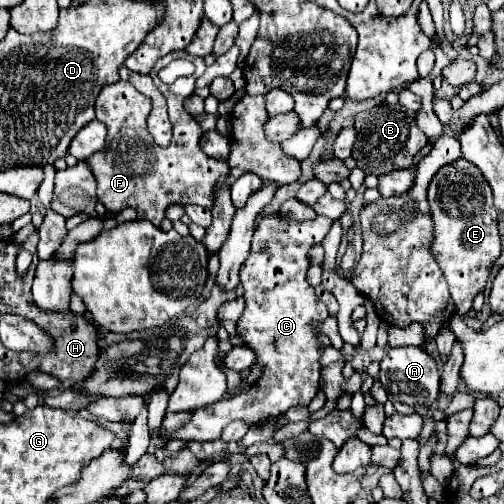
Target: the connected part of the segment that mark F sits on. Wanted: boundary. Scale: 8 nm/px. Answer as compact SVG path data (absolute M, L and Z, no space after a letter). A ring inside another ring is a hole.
M173 51L165 57L161 57L151 69L151 77L155 79L155 85L167 99L169 119L173 125L173 141L167 149L161 149L159 145L155 145L151 141L151 135L149 135L149 139L143 139L143 135L137 135L137 131L143 129L143 127L137 127L137 123L139 125L145 123L145 119L151 111L151 101L145 95L139 95L131 83L117 81L113 85L105 87L105 91L101 91L101 95L97 97L95 113L97 113L97 119L101 123L105 123L109 129L107 145L103 151L91 155L87 159L87 163L91 165L91 171L97 179L97 197L105 205L109 215L117 213L125 207L133 207L137 211L139 219L147 219L155 227L159 227L161 219L165 217L165 209L173 203L179 203L179 205L197 203L203 207L213 205L213 197L211 197L213 185L221 175L229 173L229 165L225 161L207 157L201 151L199 139L201 139L203 131L201 131L199 123L183 109L183 99L193 95L195 81L201 77L203 71L205 71L203 59L193 57L187 51ZM181 57L189 59L197 67L195 73L191 77L177 79L173 85L161 83L157 77L159 69L165 67L169 61L181 59Z

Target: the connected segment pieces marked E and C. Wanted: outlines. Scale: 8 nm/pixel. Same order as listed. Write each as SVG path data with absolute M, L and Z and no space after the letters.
M463 157L437 171L427 193L435 223L433 255L445 273L457 313L465 315L471 309L475 295L483 291L489 271L501 253L493 193L481 171Z
M279 213L261 217L249 251L249 259L241 265L241 285L245 311L237 323L239 335L245 339L247 347L255 351L257 361L265 363L263 377L257 383L231 399L221 399L213 407L203 407L195 411L191 421L181 429L167 435L169 439L197 439L211 441L221 437L227 423L243 419L249 425L265 421L267 417L283 415L289 407L307 405L319 389L319 347L315 331L309 329L309 321L323 321L329 317L325 305L317 305L319 299L315 289L307 283L309 251L319 245L331 229L331 219L317 215L311 221L285 219Z

